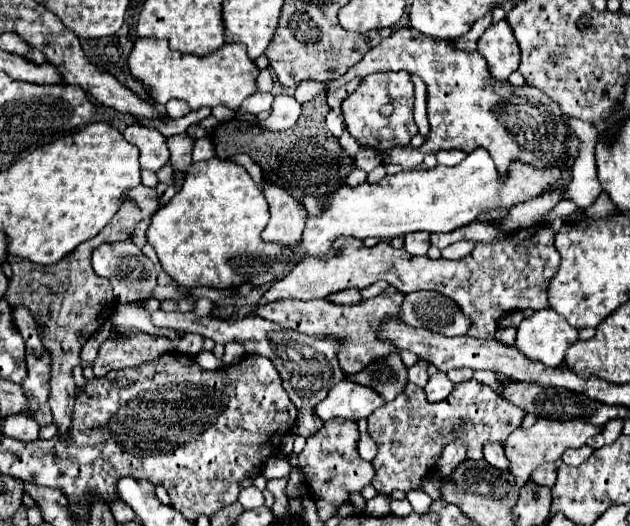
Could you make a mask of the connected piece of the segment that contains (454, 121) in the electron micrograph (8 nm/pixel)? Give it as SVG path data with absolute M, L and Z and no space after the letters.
M408 27L394 29L392 35L370 49L360 63L352 65L348 73L336 81L328 81L326 91L340 89L354 77L366 77L388 69L406 69L426 83L430 137L420 149L392 149L384 155L382 165L396 163L404 169L414 169L422 163L426 153L436 153L440 149L462 149L464 153L470 153L480 145L488 149L496 167L504 173L512 157L544 167L558 161L564 153L564 139L570 129L562 121L560 107L550 97L530 85L512 87L508 81L492 79L486 61L478 51L456 49L454 41L434 41L432 37L416 35L414 29Z

